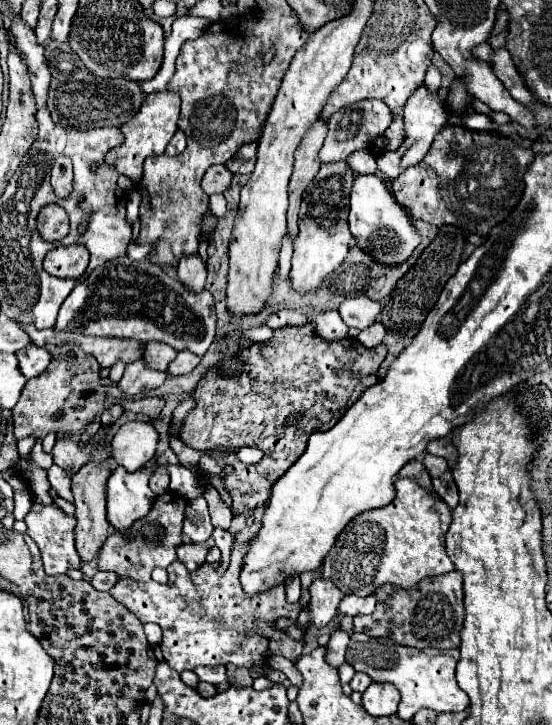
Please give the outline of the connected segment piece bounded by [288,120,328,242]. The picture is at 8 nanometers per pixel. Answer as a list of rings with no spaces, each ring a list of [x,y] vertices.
[[[318,120],[308,134],[304,136],[304,140],[300,142],[298,150],[296,150],[296,162],[294,162],[294,172],[290,178],[290,208],[288,208],[288,238],[294,242],[294,238],[298,236],[298,208],[300,208],[300,200],[302,194],[306,190],[306,186],[314,180],[316,172],[320,170],[320,158],[318,158],[318,150],[322,148],[322,142],[326,138],[326,124],[322,120]]]

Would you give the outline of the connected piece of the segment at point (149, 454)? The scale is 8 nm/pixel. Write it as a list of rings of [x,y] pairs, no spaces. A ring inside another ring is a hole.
[[[130,420],[120,426],[110,442],[112,458],[120,466],[128,468],[128,472],[134,472],[154,458],[158,438],[158,430],[152,422]]]

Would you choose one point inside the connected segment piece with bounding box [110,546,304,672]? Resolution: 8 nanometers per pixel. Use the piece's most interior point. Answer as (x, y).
(207, 620)

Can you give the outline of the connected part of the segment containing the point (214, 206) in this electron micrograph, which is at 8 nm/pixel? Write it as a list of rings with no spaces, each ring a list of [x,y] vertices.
[[[214,194],[214,196],[210,196],[210,210],[212,210],[218,218],[224,218],[224,216],[226,216],[226,210],[228,210],[228,206],[226,206],[226,198],[224,198],[222,194]]]

